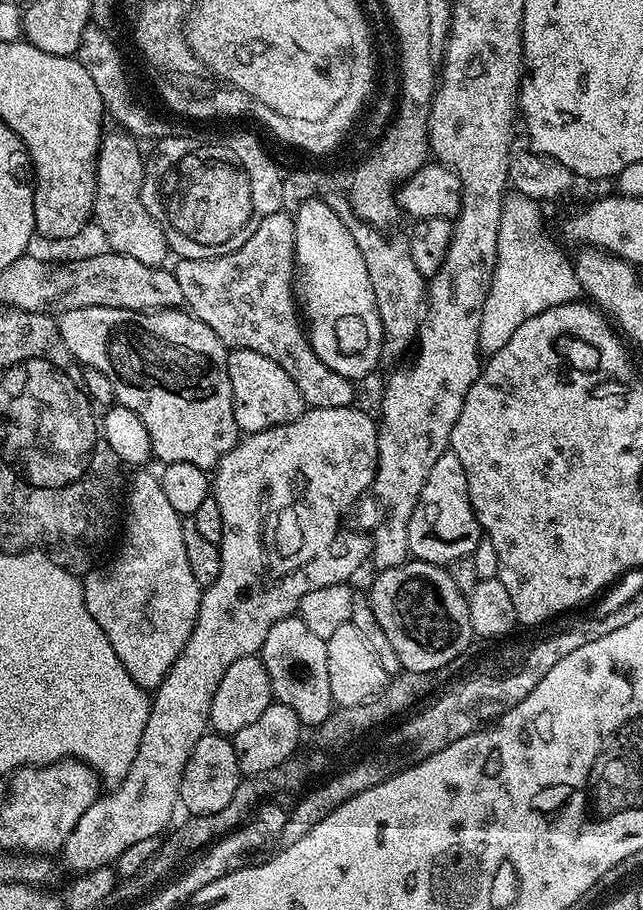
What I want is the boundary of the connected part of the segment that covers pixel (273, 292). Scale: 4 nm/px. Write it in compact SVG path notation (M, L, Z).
M281 210L270 214L266 218L262 218L262 226L258 226L258 230L254 230L254 234L250 234L250 238L246 238L246 242L242 242L242 246L238 246L238 250L234 250L225 256L215 256L214 258L202 258L201 260L182 260L177 259L174 264L174 271L178 278L178 286L182 286L182 298L186 305L187 311L191 312L197 320L206 322L206 326L210 326L210 330L214 330L214 334L218 334L218 338L229 349L245 348L246 350L254 350L258 354L266 354L266 358L270 358L274 362L278 362L278 366L282 366L282 370L286 370L286 374L290 374L290 378L298 386L300 397L304 400L305 405L314 408L346 408L353 403L352 388L353 381L345 378L342 374L338 374L334 370L330 370L330 366L326 366L326 362L322 362L322 358L318 358L318 354L314 354L312 343L306 335L305 325L302 323L301 313L298 311L298 301L294 295L294 269L296 267L296 222L291 215L286 214L287 211Z

